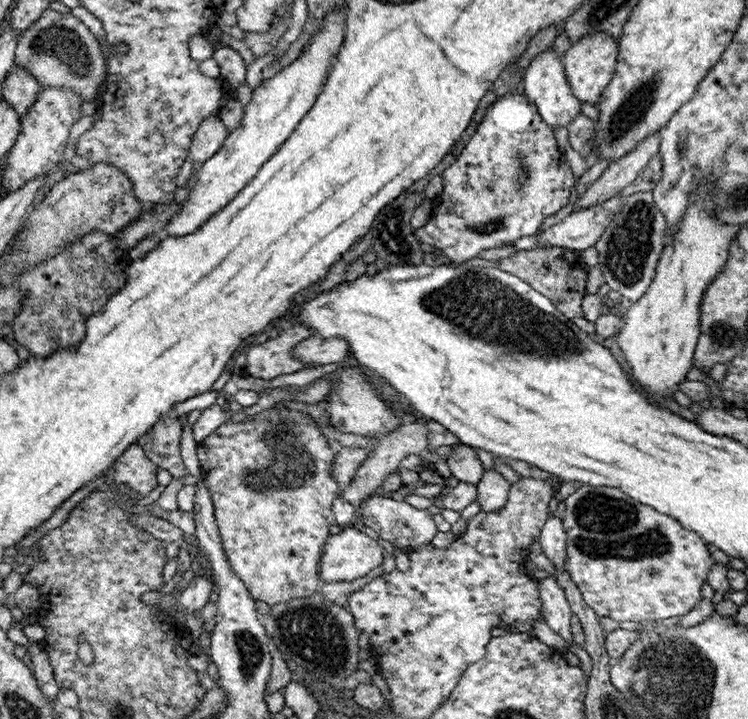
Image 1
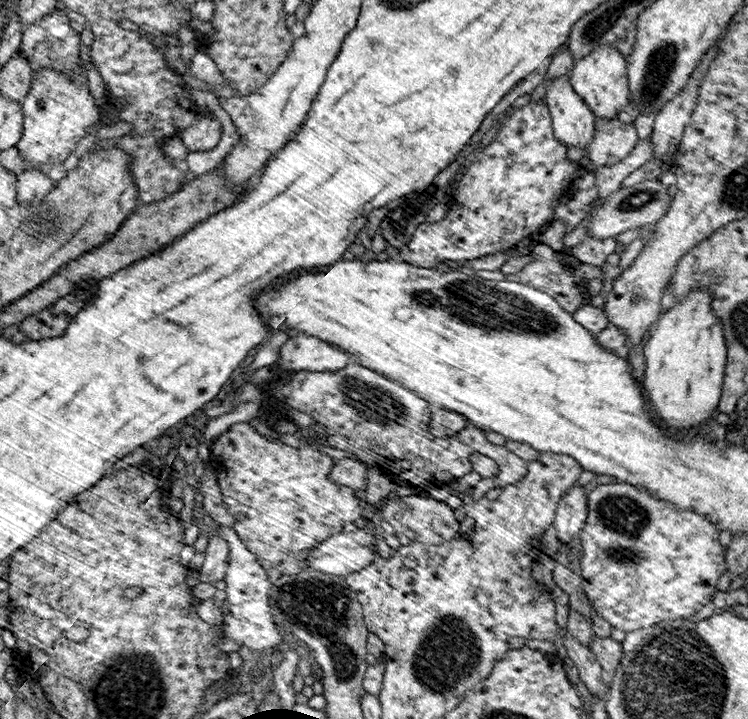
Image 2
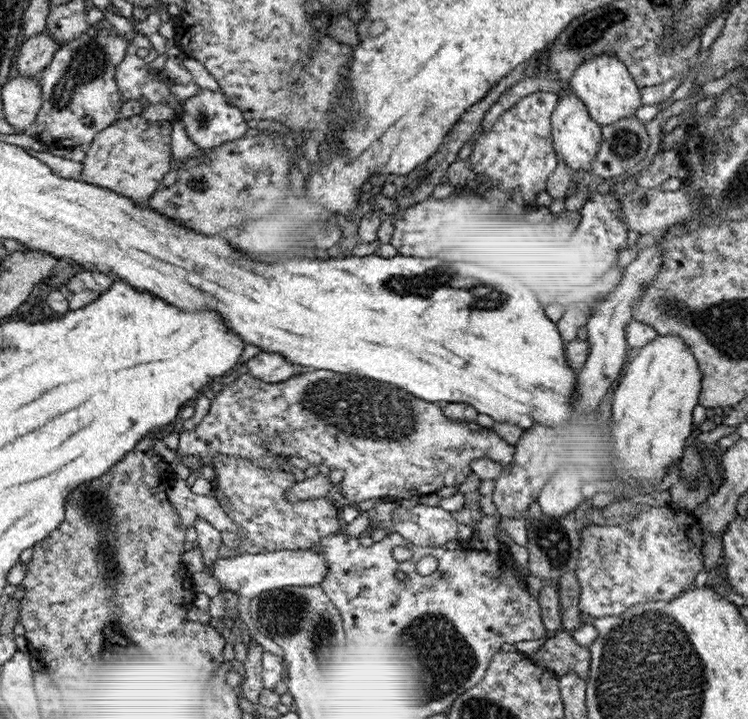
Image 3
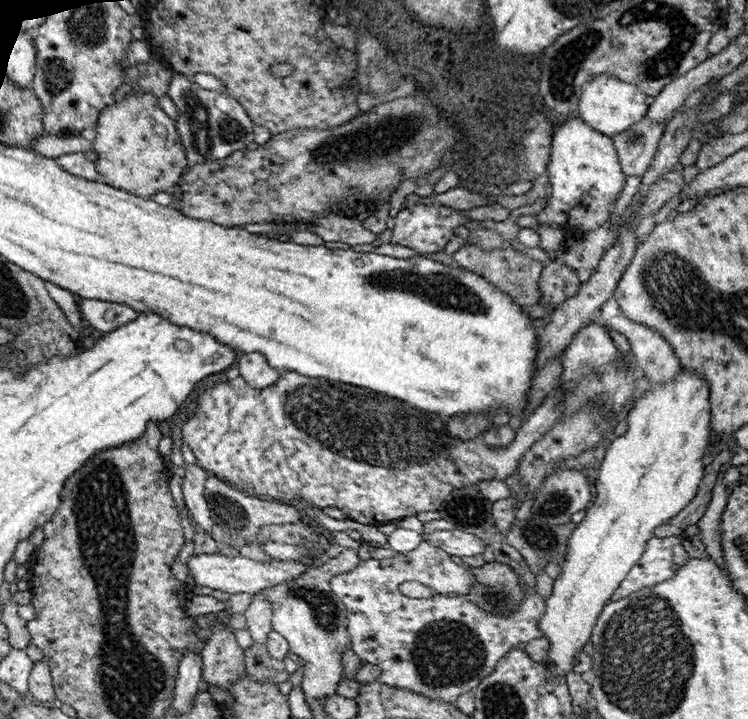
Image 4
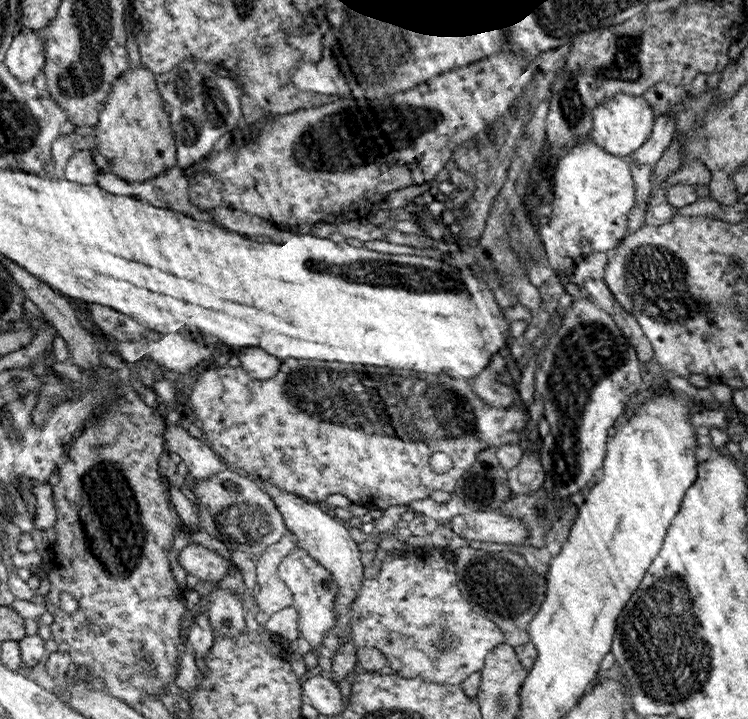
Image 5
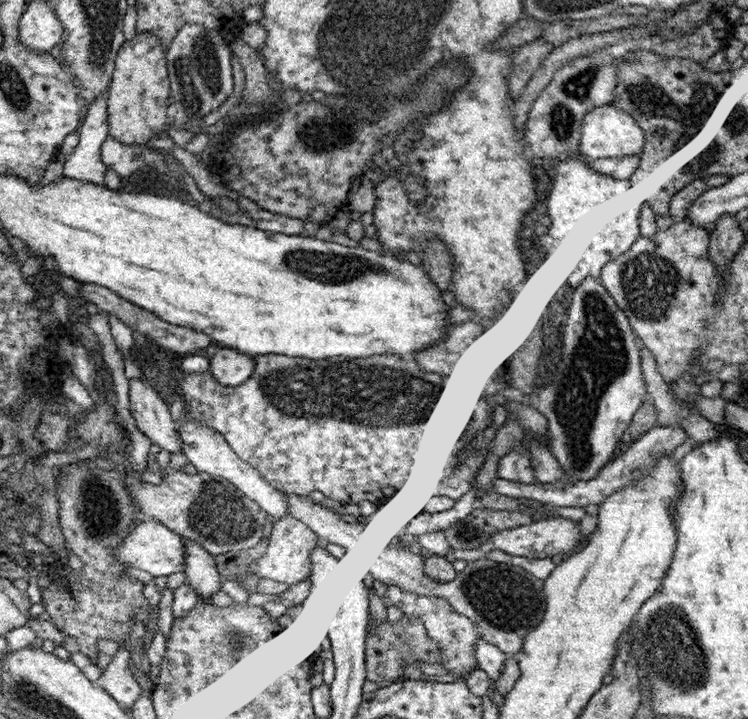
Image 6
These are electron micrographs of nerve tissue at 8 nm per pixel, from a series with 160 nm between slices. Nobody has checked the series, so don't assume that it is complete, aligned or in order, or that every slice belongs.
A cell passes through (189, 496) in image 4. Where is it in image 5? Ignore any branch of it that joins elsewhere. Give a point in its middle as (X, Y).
(204, 464)

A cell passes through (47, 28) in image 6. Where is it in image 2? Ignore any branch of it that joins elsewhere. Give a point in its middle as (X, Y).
(5, 123)

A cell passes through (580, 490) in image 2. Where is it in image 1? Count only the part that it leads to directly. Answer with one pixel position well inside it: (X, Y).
(553, 537)

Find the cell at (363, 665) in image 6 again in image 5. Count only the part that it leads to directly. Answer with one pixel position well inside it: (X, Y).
(414, 612)

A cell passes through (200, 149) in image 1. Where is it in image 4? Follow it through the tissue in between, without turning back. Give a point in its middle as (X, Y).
(213, 123)

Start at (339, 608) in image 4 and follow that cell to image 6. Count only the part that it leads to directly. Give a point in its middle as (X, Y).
(289, 561)

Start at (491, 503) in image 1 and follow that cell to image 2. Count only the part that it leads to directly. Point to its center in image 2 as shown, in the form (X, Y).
(380, 416)

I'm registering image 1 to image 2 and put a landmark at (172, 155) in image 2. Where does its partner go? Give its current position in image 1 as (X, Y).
(182, 143)

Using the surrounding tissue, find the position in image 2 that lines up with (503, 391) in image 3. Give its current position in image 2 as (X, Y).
(512, 396)

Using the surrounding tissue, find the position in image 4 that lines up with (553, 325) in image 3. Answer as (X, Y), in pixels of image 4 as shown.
(558, 333)

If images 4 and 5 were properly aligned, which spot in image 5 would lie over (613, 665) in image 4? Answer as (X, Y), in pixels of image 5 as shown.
(631, 664)

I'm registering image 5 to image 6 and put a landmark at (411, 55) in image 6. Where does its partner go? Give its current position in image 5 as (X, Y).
(425, 77)

